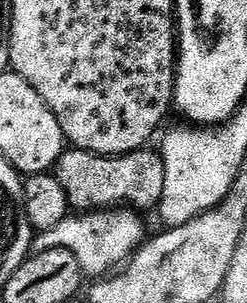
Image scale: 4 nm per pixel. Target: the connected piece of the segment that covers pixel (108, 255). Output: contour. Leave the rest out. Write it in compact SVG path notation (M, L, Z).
M94 211L89 215L67 215L63 221L56 223L56 227L48 227L48 231L38 233L33 238L33 252L67 249L76 255L76 263L80 263L87 278L105 278L111 271L117 270L139 244L137 235L130 230L128 222L122 221L120 214L118 211Z

